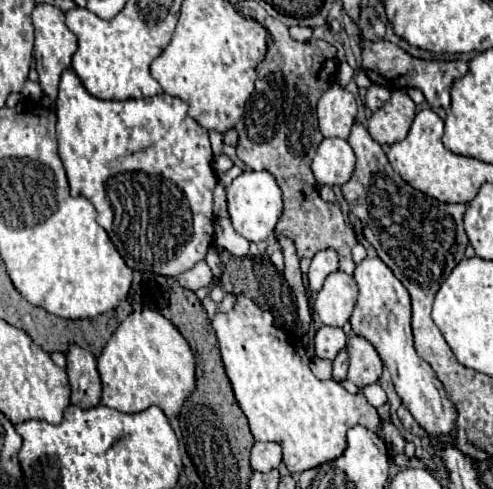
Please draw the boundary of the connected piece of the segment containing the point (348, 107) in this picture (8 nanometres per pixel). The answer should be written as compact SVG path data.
M334 83L318 101L318 125L322 135L348 139L356 113L358 107L354 95Z

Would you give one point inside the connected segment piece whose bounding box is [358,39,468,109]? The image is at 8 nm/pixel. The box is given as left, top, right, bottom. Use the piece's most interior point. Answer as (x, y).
(386, 64)

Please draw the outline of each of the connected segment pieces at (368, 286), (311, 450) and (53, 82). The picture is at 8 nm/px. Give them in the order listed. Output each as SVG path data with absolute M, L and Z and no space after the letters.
M366 257L362 263L358 263L354 269L354 279L360 291L358 291L358 303L350 317L352 331L374 345L374 349L378 351L380 359L384 361L386 369L392 375L392 383L398 395L402 397L402 403L418 419L420 427L424 427L430 433L432 443L438 445L440 441L450 439L448 435L456 421L456 409L452 407L452 403L448 403L444 387L436 379L432 367L424 359L420 359L414 349L410 331L410 295L406 287L398 281L392 269L378 257L374 259Z
M238 295L236 305L230 313L218 313L212 319L212 327L216 331L216 337L220 341L222 361L226 367L226 373L230 377L230 383L234 387L234 395L240 403L240 409L250 421L250 429L256 441L276 441L280 443L284 451L284 463L290 473L302 473L306 469L318 467L322 463L338 459L346 449L346 431L358 423L360 413L360 425L368 427L370 431L378 431L382 425L382 419L372 407L364 395L352 395L348 393L340 383L336 381L320 381L310 371L310 359L298 339L288 339L288 333L284 329L274 327L274 319L268 311L260 309L252 299Z
M38 3L32 11L32 25L36 31L36 39L34 39L34 59L36 59L36 71L40 75L40 87L44 91L44 95L48 95L50 99L56 99L58 95L58 81L64 69L70 69L70 61L72 55L76 51L76 35L66 27L64 23L64 13L48 3Z

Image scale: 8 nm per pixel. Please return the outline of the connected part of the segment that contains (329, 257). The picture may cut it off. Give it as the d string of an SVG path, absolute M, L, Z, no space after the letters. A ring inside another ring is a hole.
M324 249L314 255L308 271L308 287L312 295L316 295L322 289L322 283L328 277L328 273L336 269L338 269L338 255L332 249Z

